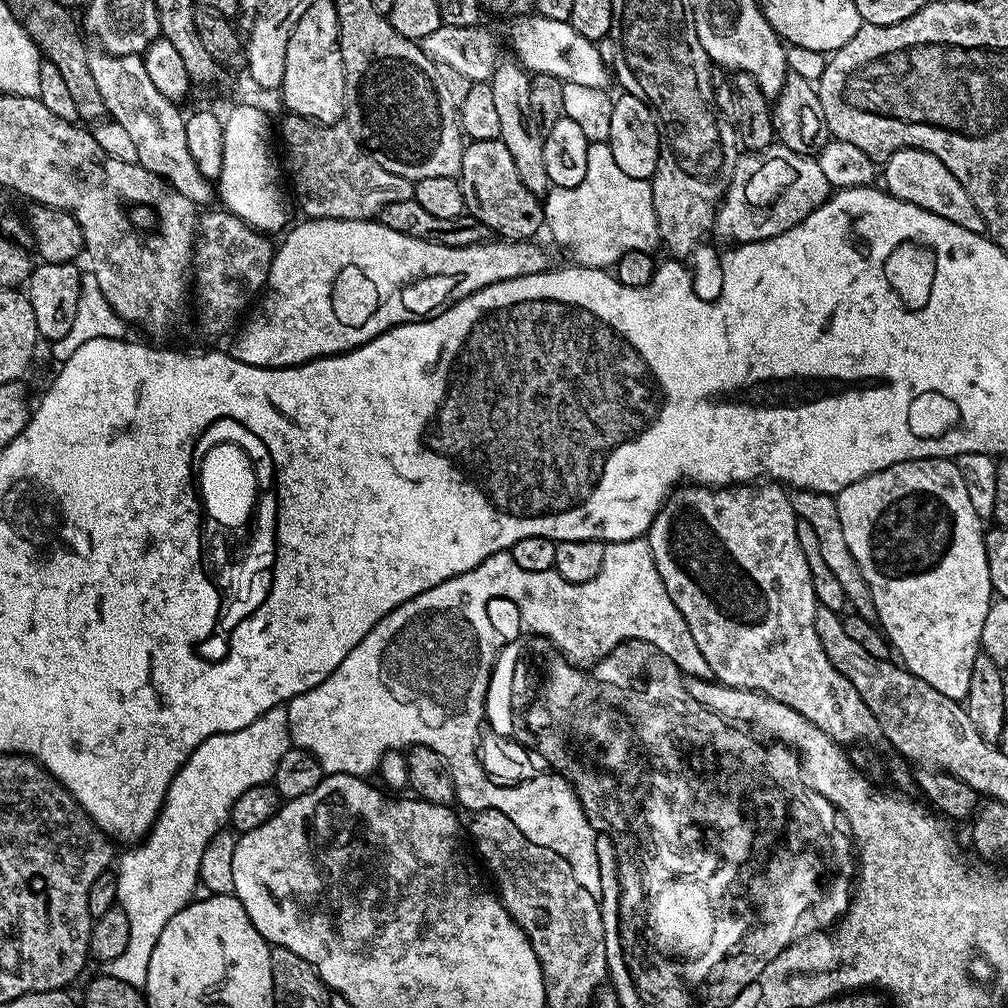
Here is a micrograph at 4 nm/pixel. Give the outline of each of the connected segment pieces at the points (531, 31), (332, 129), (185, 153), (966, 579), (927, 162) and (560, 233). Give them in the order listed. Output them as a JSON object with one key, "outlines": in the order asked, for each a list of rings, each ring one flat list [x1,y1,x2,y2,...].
{"outlines":[[[532,14,514,23,510,28,510,42,517,63,532,74,556,77,562,83,574,83,594,89,609,89,612,74,597,50,597,43,574,30,571,21,560,21]],[[295,114,285,117,278,124,278,140,284,143,282,156,286,161,286,176,292,179,292,188,300,199,305,217,313,220,370,220,379,217,380,211,390,202,413,199,413,181,390,174,390,170,378,166,347,123,317,124]],[[90,55,90,74,94,74,94,82,98,82,107,115,130,133,138,150,138,163,147,172,158,174,170,187,190,198,193,204,203,206,214,196,214,188,198,170,194,158,190,158,190,146,186,144,184,129,185,113,180,113,180,108,163,97,150,82,140,56,99,55]],[[939,456,925,460,907,460,894,466,886,466,886,470,878,470,842,491,835,493,838,506,838,522,842,522,842,534,846,537,846,546,850,546,850,554,854,554,854,562,862,570,862,578,866,578,868,589,872,595,872,607,879,627,892,645,895,655,902,661,903,667,912,672,917,680,925,680,938,694,951,700,967,701,970,690,970,674,974,670,974,662,981,655,980,639,982,638,982,622,986,622,986,610,990,610,994,599,990,582,990,566,984,545,985,525,982,518,970,503,970,493,966,491,966,482,962,482,962,470,958,470,955,459]],[[921,148,898,150,892,153,890,159,883,161,882,180,883,176,883,187,894,198,898,198,902,202,910,202,930,214,938,214,938,218,946,218,946,222,954,222,954,226,987,233,986,222,982,218,982,214,978,214,978,206,974,206,974,202,970,202,970,194,966,194,962,182,958,182,958,178,954,178,954,174,950,174,950,170,946,170,942,161,934,158,934,154]],[[606,142,595,143,586,177,578,186,551,187,544,205,545,229,570,252,579,267,608,270,615,267,623,254,654,254,662,246,651,181,623,172]]]}

